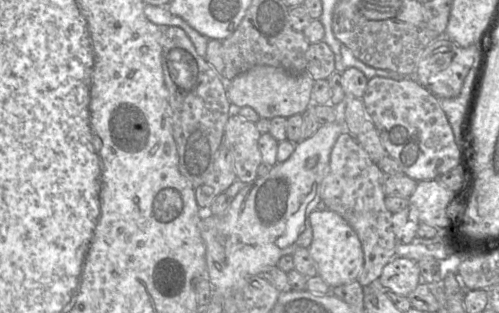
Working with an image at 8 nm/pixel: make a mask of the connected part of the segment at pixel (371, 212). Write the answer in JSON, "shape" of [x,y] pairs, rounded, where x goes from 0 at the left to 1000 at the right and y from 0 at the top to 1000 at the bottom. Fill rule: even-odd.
{"shape":[[[685,422],[661,492],[657,553],[643,588],[643,639],[653,665],[681,687],[715,748],[729,843],[715,898],[723,914],[756,914],[770,850],[792,818],[796,764],[786,728],[786,684],[772,658],[770,553],[697,422]]]}

